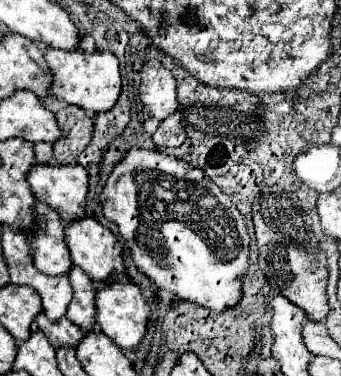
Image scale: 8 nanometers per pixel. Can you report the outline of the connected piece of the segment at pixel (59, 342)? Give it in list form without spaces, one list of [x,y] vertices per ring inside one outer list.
[[[41,311],[35,321],[39,323],[41,331],[45,333],[45,337],[53,347],[75,347],[75,343],[79,343],[79,339],[83,337],[81,329],[65,317],[59,321],[49,321],[47,315],[43,315]]]

